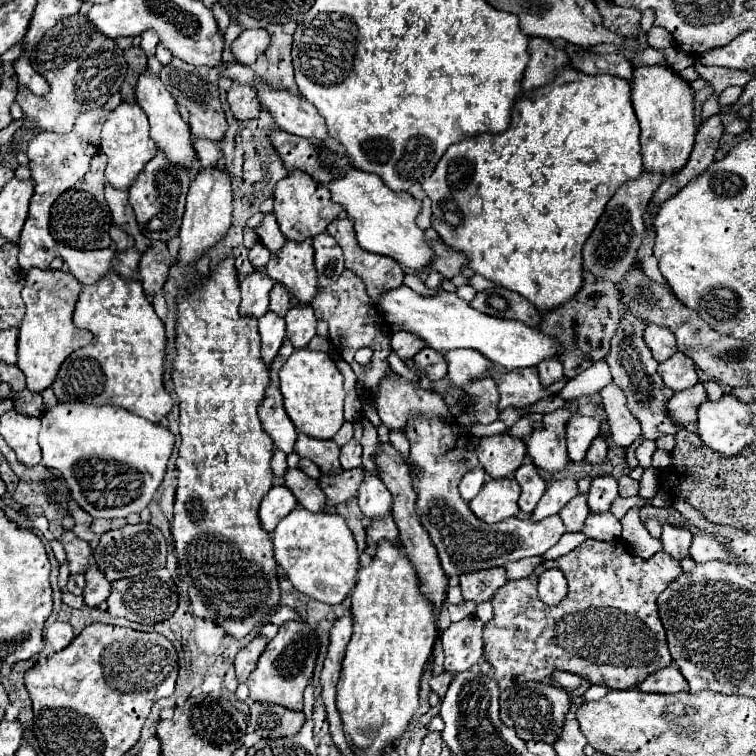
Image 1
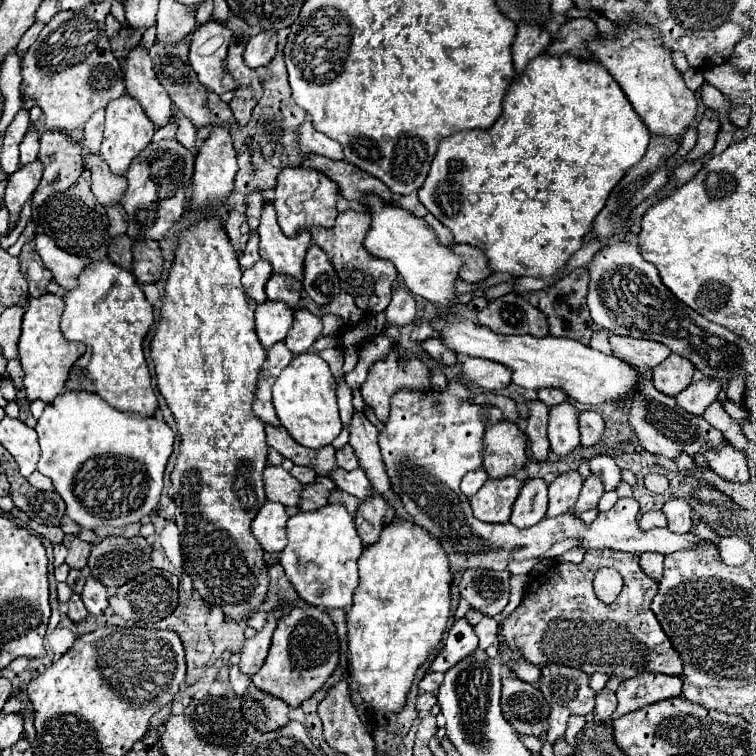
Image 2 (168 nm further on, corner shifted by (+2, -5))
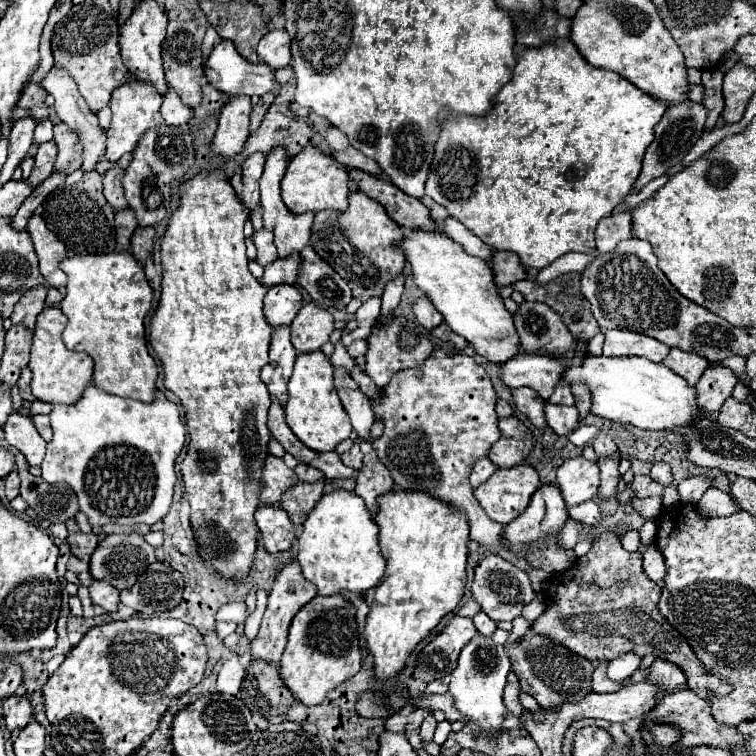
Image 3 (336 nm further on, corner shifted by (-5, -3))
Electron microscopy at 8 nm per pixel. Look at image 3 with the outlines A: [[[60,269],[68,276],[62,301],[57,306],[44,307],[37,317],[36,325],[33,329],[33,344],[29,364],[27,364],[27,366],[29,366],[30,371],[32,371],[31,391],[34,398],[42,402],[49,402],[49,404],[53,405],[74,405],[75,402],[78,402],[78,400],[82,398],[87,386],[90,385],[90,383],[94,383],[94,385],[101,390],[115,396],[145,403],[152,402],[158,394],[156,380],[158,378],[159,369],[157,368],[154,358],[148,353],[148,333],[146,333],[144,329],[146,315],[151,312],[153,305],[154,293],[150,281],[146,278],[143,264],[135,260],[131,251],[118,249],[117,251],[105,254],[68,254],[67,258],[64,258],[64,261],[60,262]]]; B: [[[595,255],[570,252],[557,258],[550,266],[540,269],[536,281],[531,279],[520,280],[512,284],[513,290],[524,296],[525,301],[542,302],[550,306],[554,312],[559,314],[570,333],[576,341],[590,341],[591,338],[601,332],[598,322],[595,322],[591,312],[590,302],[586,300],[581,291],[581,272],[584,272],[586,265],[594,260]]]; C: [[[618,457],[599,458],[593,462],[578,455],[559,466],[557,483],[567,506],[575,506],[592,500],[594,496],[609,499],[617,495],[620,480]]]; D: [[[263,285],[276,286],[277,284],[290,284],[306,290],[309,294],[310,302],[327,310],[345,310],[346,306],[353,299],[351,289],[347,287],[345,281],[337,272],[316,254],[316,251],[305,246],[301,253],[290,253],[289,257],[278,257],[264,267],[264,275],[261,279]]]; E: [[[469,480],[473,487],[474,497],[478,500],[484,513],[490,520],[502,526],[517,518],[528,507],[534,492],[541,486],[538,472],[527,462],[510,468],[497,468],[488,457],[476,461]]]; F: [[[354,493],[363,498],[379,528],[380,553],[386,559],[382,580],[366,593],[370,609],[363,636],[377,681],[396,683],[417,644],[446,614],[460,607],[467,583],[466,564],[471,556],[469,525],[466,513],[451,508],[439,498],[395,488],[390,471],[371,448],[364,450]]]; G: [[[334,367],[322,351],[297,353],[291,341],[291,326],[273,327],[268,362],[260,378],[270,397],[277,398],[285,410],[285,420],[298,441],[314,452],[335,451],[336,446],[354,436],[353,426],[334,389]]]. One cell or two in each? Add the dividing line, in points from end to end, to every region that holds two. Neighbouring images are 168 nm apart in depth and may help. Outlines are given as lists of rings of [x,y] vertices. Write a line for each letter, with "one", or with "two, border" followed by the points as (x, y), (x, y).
A: two, border (59, 305), (66, 319), (61, 340), (68, 348), (84, 351), (91, 357), (92, 382)
B: two, border (580, 273), (562, 273), (545, 282), (536, 281)
C: two, border (597, 462), (600, 481), (597, 495)
D: two, border (299, 253), (296, 280), (299, 286)
E: two, border (497, 468), (480, 485), (473, 488)
F: two, border (394, 488), (381, 494), (376, 499), (377, 509), (375, 517)
G: two, border (298, 354), (293, 362), (287, 382), (287, 398), (284, 405)

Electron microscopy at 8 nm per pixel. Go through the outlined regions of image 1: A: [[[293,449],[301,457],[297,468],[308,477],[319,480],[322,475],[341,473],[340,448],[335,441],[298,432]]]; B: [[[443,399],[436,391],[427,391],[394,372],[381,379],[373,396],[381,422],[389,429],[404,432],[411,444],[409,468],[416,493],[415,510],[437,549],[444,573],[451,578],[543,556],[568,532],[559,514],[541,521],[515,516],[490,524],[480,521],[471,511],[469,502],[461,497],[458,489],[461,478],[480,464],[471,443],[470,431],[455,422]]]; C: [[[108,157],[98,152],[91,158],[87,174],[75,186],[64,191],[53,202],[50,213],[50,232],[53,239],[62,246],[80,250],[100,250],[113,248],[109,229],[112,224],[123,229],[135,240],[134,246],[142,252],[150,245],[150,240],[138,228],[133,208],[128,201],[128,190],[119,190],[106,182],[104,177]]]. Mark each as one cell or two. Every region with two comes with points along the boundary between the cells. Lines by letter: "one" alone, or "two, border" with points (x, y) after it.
A: two, border (301, 458), (309, 459), (322, 474)
B: two, border (454, 421), (449, 421), (435, 414), (413, 413), (406, 420), (403, 427), (404, 431)
C: two, border (106, 182), (103, 185), (103, 198), (113, 223)

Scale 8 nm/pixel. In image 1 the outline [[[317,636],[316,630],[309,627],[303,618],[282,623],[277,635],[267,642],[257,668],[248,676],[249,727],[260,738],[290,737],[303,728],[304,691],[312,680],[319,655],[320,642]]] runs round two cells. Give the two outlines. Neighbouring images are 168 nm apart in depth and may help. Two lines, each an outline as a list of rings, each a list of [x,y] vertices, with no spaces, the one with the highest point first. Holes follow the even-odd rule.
[[[303,618],[289,620],[279,626],[277,635],[267,642],[261,653],[257,668],[246,681],[249,687],[249,702],[271,703],[302,711],[304,691],[314,675],[313,670],[319,655],[319,640],[316,630],[309,627]]]
[[[249,702],[249,727],[260,738],[290,737],[303,728],[305,715],[283,705]]]

